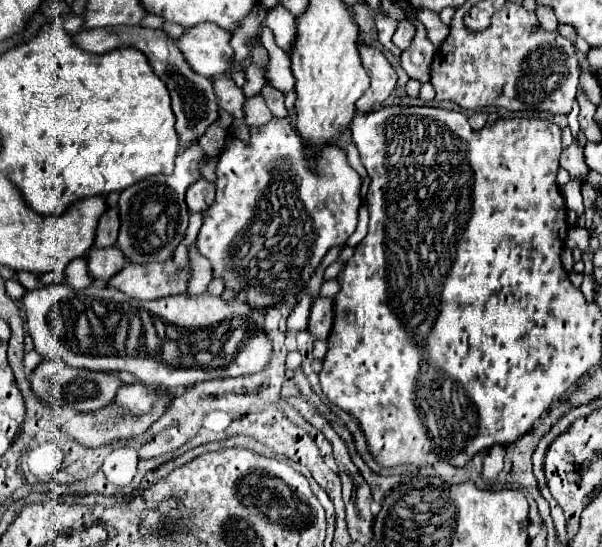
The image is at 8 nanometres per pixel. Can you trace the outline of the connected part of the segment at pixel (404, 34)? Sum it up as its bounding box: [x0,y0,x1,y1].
[392,20,416,50]

